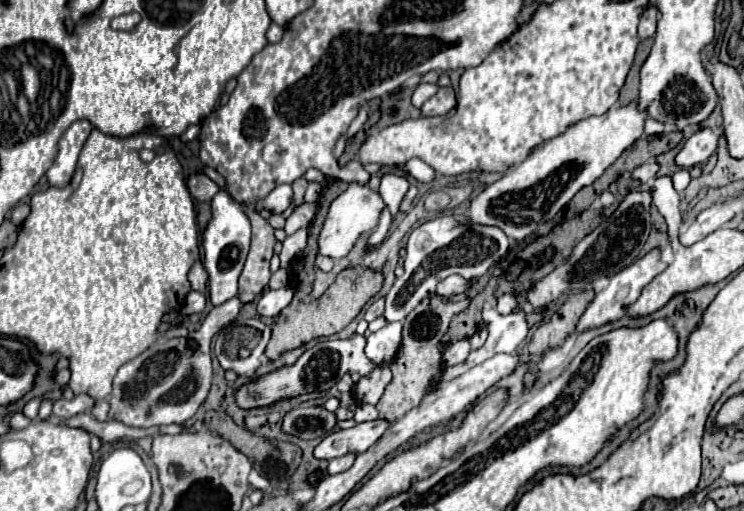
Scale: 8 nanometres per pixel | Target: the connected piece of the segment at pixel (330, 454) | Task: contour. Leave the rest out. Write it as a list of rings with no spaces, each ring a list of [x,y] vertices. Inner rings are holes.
[[[374,420],[374,422],[364,422],[356,424],[350,430],[336,430],[328,434],[316,448],[314,456],[318,460],[332,460],[344,454],[360,454],[366,452],[384,432],[386,432],[388,422]]]

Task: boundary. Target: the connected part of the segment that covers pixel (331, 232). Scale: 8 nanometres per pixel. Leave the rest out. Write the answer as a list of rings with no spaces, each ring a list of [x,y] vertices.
[[[350,184],[348,190],[342,192],[330,204],[330,210],[328,210],[324,228],[320,232],[320,240],[318,240],[320,242],[320,254],[328,256],[332,260],[346,256],[352,250],[354,242],[360,238],[360,234],[370,232],[370,230],[376,228],[382,208],[384,208],[384,202],[382,202],[382,198],[380,198],[378,192],[370,190],[368,186],[354,186],[354,184]]]

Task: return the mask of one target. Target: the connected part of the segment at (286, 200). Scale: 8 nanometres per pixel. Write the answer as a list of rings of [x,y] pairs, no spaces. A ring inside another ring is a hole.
[[[282,184],[278,186],[274,192],[270,192],[260,204],[262,208],[266,208],[270,214],[282,214],[292,202],[292,186]]]

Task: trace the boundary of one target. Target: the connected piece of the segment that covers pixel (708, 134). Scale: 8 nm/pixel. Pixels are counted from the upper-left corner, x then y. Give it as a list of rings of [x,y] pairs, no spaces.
[[[702,128],[684,142],[674,162],[680,168],[692,168],[696,164],[706,162],[716,152],[716,148],[718,148],[718,136],[710,128]]]

